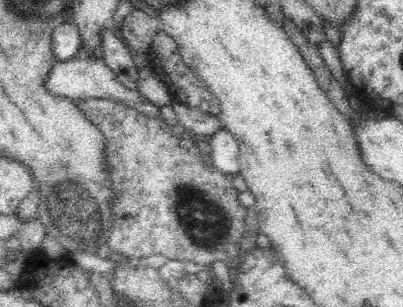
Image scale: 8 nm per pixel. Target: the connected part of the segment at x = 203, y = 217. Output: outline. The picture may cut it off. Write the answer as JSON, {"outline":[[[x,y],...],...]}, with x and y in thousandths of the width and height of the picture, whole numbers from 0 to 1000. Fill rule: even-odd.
{"outline":[[[189,322],[184,342],[203,362],[203,375],[213,391],[243,414],[258,440],[258,502],[263,502],[263,528],[268,528],[268,554],[273,560],[273,593],[278,593],[278,645],[273,645],[273,700],[278,700],[278,743],[268,762],[268,782],[258,798],[266,798],[285,834],[320,837],[333,844],[362,840],[380,831],[402,831],[419,847],[467,850],[489,863],[506,863],[524,870],[536,853],[548,853],[563,863],[571,850],[591,853],[605,831],[605,818],[596,808],[596,782],[603,762],[615,752],[608,739],[608,710],[613,678],[596,664],[591,651],[593,622],[581,609],[578,586],[566,586],[558,564],[541,554],[526,528],[511,534],[504,524],[501,498],[486,459],[476,453],[447,453],[437,443],[422,443],[422,423],[412,423],[402,391],[387,391],[385,381],[352,371],[345,358],[315,345],[315,339],[298,336],[273,322]]]}

